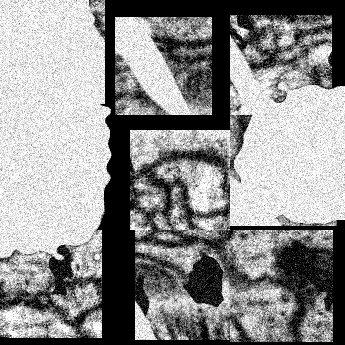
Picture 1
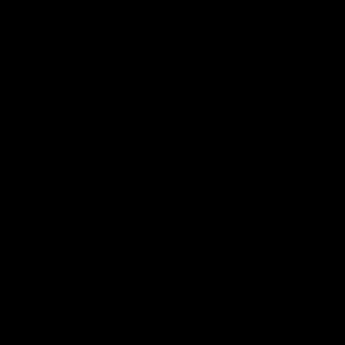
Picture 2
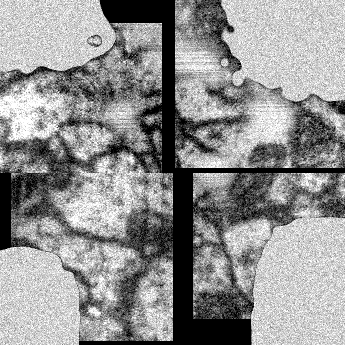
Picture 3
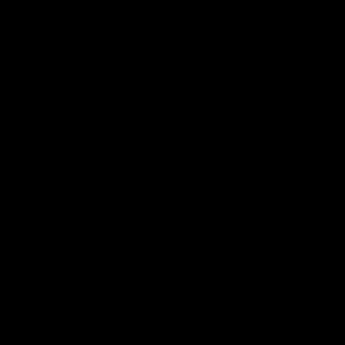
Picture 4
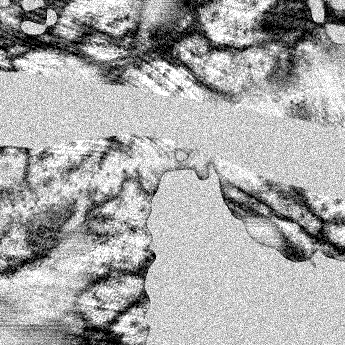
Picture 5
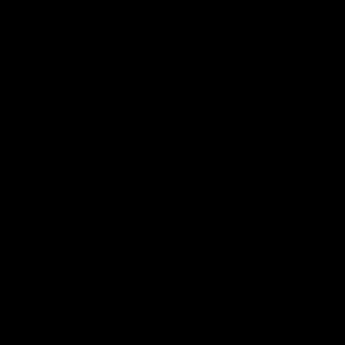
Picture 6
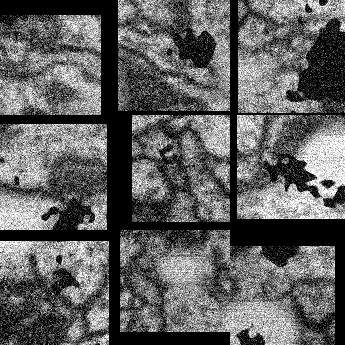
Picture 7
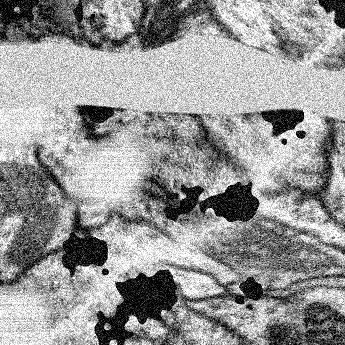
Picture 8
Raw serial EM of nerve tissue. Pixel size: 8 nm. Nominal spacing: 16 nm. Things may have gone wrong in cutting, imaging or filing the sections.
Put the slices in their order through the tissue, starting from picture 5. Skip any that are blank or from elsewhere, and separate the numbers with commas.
5, 3, 7, 1, 8

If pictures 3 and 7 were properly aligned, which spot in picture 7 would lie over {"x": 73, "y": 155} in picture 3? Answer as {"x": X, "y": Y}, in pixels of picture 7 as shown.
{"x": 306, "y": 316}

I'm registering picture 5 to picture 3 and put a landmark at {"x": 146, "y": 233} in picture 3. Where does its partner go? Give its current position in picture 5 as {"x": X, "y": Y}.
{"x": 286, "y": 21}

